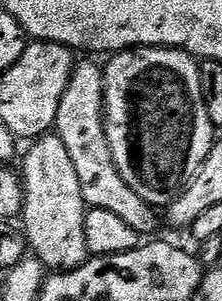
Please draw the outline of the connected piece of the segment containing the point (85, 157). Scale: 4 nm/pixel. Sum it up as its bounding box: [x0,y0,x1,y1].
[54,60,161,235]

